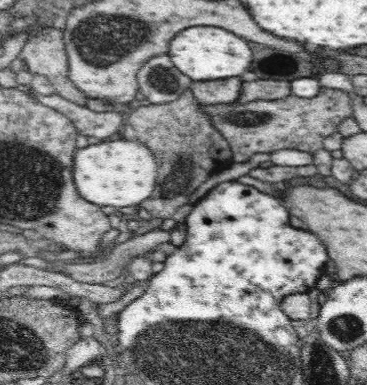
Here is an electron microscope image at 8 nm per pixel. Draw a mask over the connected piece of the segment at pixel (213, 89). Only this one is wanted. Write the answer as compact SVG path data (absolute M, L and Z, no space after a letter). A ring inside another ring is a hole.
M239 78L192 80L189 88L195 100L202 106L222 106L225 102L233 102L233 98L237 98Z

